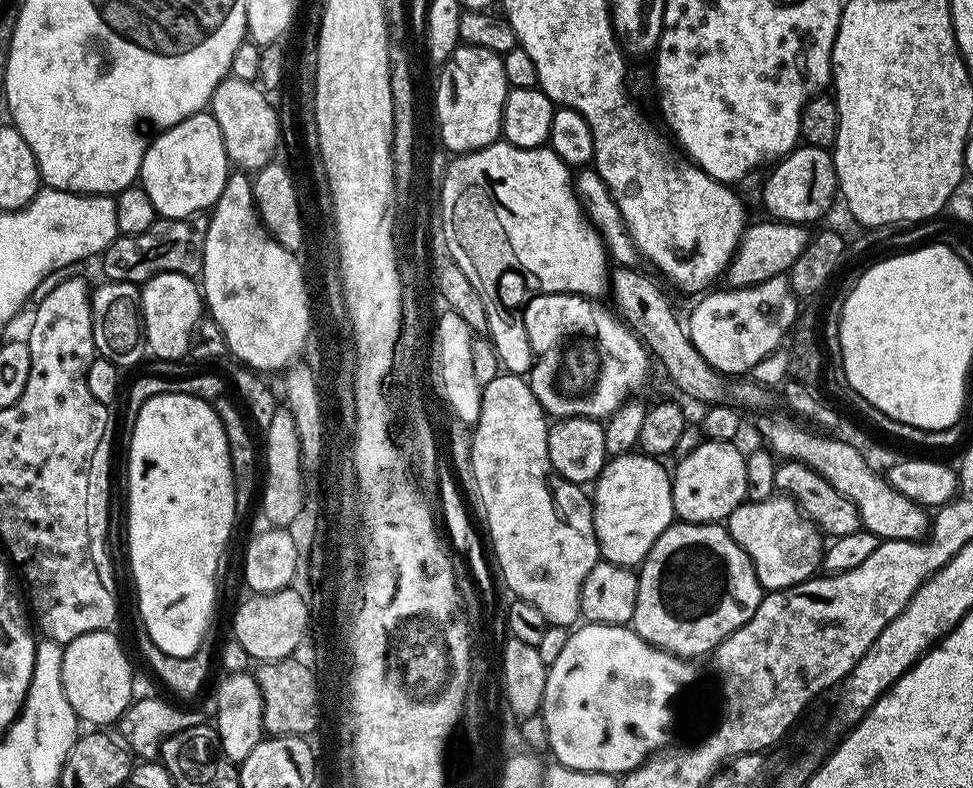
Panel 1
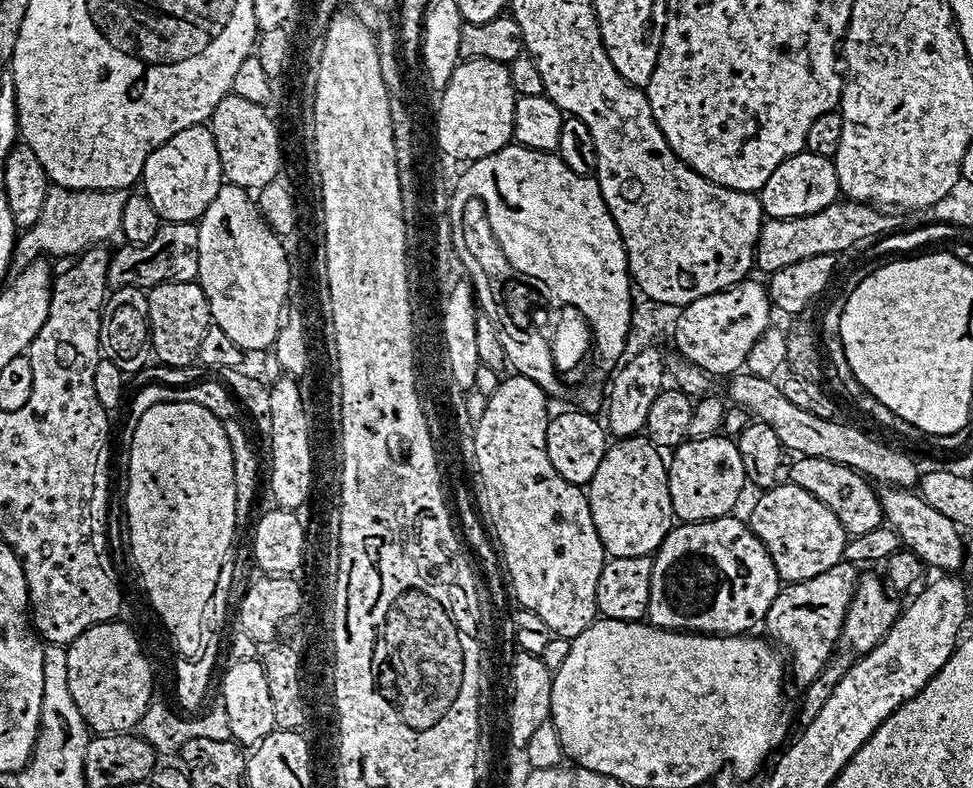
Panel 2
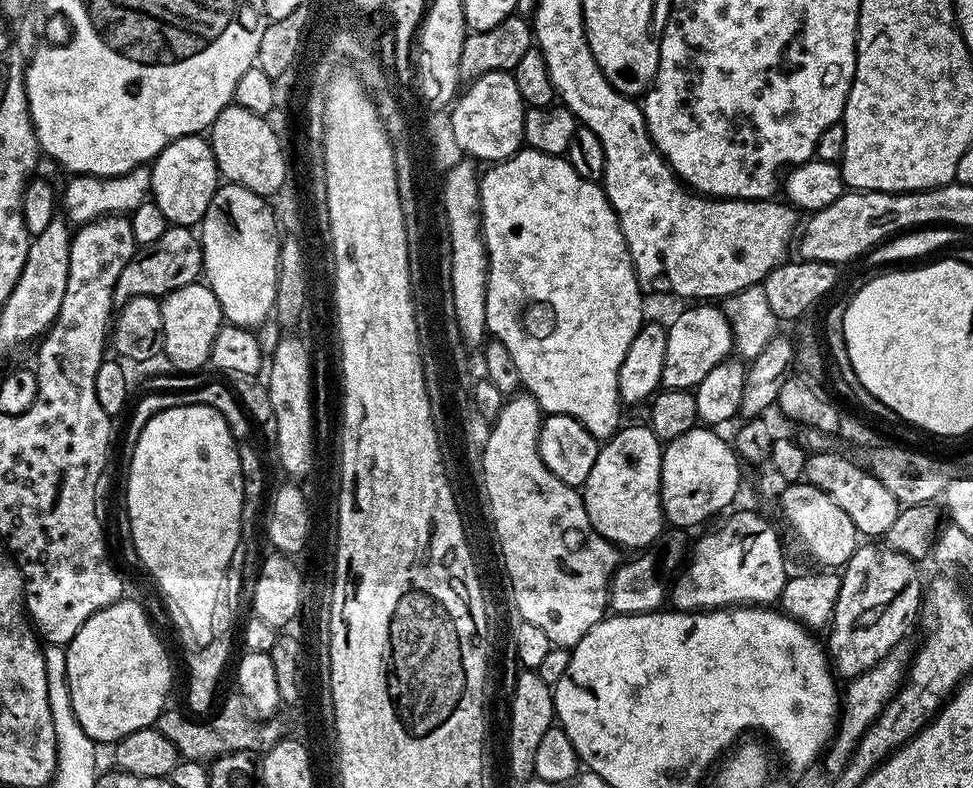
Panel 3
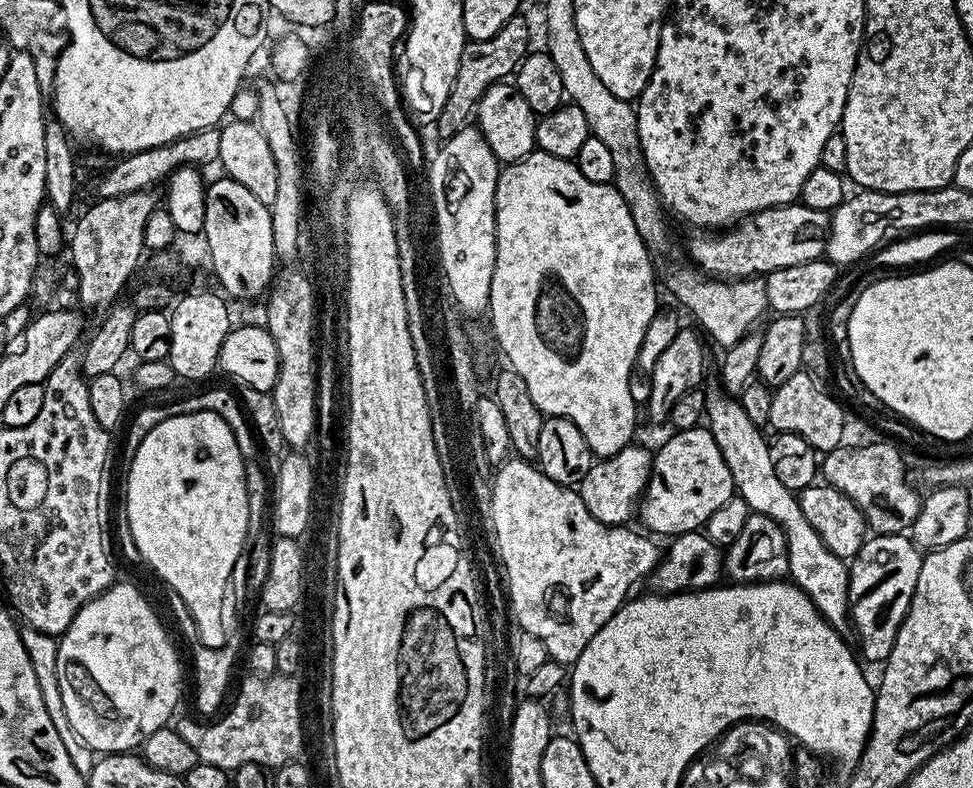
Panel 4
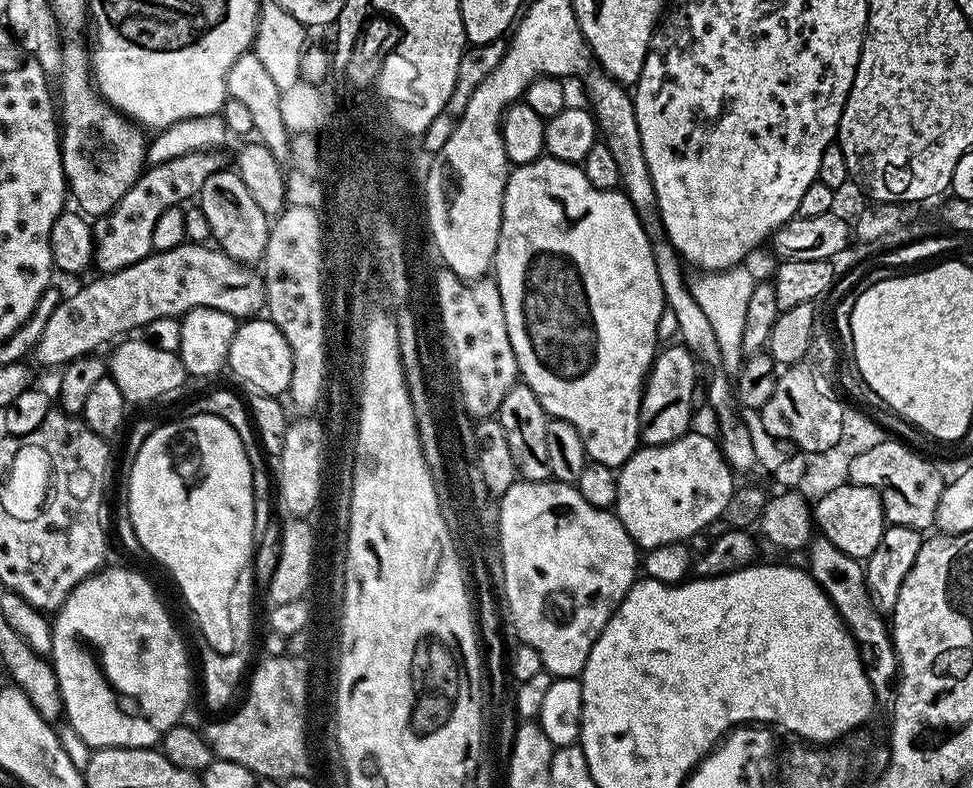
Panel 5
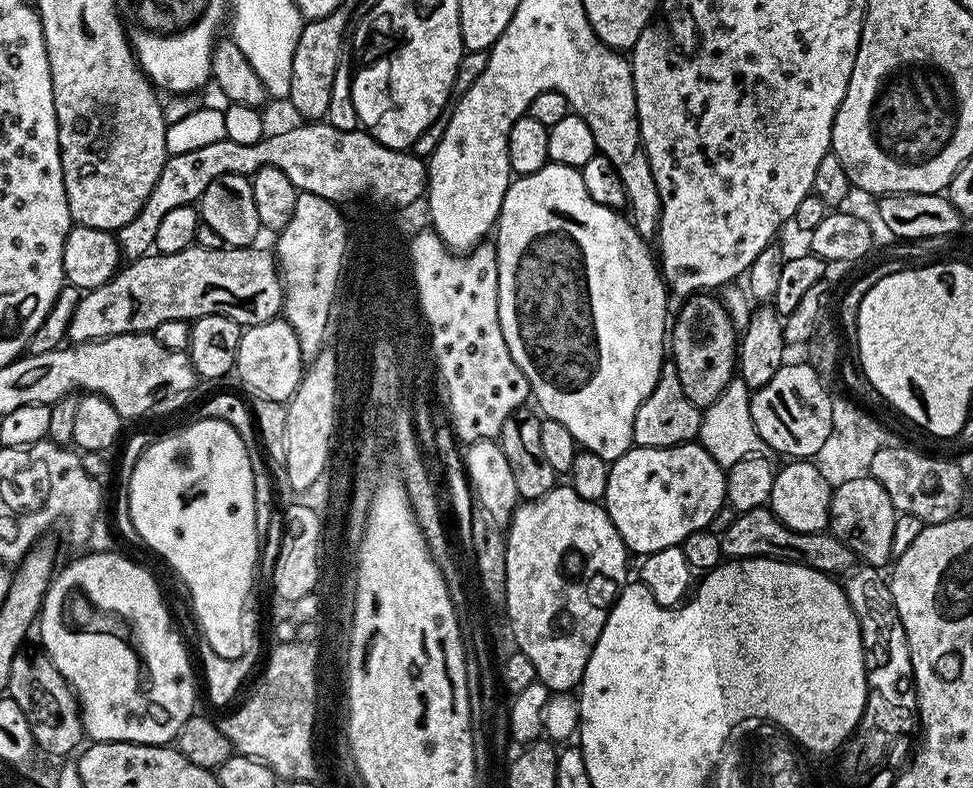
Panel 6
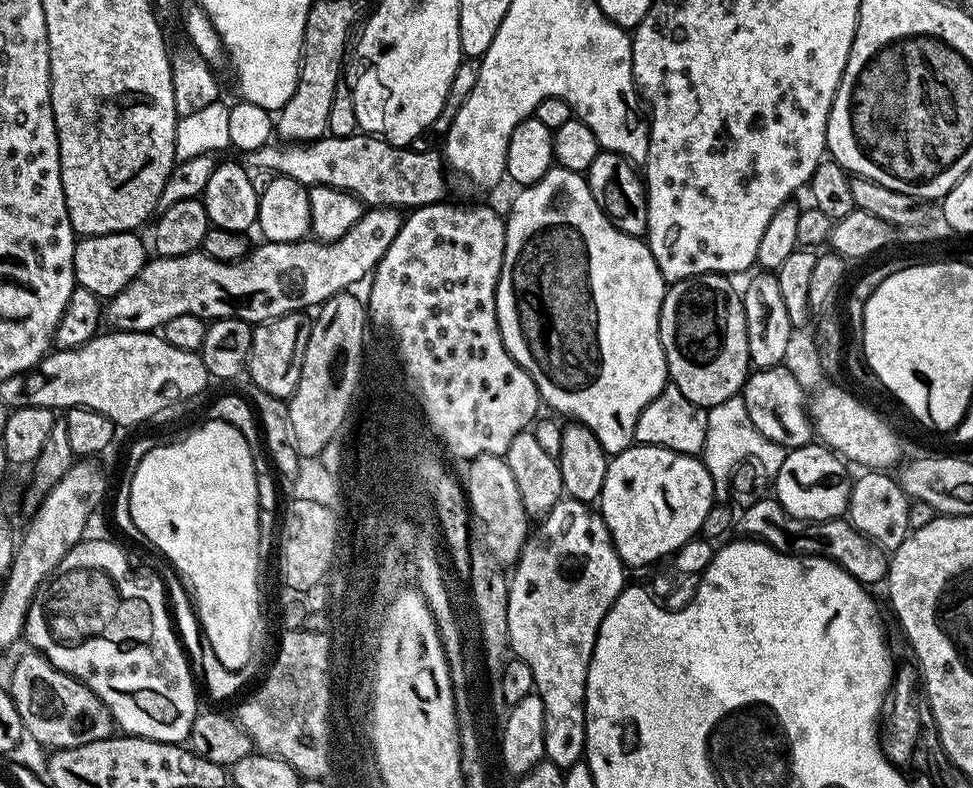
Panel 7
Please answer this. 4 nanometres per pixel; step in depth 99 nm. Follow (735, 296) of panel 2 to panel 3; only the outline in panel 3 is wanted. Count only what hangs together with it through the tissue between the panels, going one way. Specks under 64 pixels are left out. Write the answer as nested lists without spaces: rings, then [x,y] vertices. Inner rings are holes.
[[[700,302],[695,306],[688,306],[685,312],[679,315],[678,322],[667,327],[667,332],[666,360],[663,363],[661,378],[661,385],[664,388],[695,389],[696,384],[702,382],[702,378],[706,378],[706,374],[710,374],[710,370],[714,370],[714,366],[729,359],[734,352],[730,322],[724,316],[723,307],[712,302]]]

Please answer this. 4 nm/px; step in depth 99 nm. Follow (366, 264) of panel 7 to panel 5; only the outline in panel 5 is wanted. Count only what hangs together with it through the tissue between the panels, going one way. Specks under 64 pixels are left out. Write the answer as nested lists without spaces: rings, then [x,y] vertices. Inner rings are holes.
[[[185,242],[179,244],[174,250],[166,250],[165,252],[153,251],[152,255],[142,258],[138,262],[134,262],[130,266],[126,266],[122,270],[117,272],[109,272],[107,274],[97,275],[95,278],[97,280],[92,280],[89,282],[85,288],[80,288],[77,290],[73,296],[65,295],[60,301],[60,305],[54,310],[54,314],[50,314],[50,322],[46,322],[46,328],[42,330],[42,336],[38,338],[34,349],[34,357],[40,364],[57,364],[57,366],[63,366],[71,362],[71,360],[77,360],[80,356],[86,356],[95,353],[100,350],[107,340],[115,341],[117,338],[123,337],[125,334],[132,334],[135,330],[143,329],[144,325],[154,322],[154,318],[166,318],[167,316],[181,317],[185,312],[194,310],[195,308],[209,308],[210,310],[222,310],[226,314],[237,318],[252,318],[257,315],[256,312],[265,307],[264,302],[264,277],[259,271],[251,272],[251,267],[245,266],[241,261],[230,258],[225,252],[221,252],[219,247],[211,246],[212,248],[207,248],[209,245],[204,242]]]

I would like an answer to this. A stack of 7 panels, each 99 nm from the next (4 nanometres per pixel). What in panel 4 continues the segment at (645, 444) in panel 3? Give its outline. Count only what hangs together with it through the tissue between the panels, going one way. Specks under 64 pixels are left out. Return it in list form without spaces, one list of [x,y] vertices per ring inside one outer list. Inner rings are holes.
[[[636,442],[627,444],[625,448],[618,450],[618,454],[597,459],[591,470],[586,474],[586,478],[582,478],[582,482],[578,486],[580,497],[586,506],[586,510],[590,510],[590,514],[594,514],[594,518],[598,518],[598,522],[613,526],[624,526],[629,523],[628,519],[631,516],[633,519],[640,503],[640,497],[644,495],[644,487],[648,485],[648,476],[652,472],[653,453],[647,452],[644,448],[639,448],[638,444]]]

